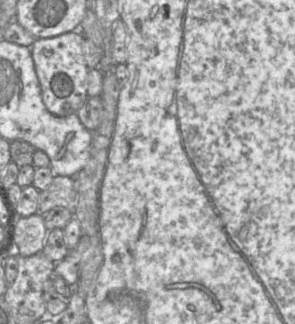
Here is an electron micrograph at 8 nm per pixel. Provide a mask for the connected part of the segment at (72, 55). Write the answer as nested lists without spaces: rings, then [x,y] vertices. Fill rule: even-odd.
[[[79,30],[55,37],[35,38],[30,47],[43,102],[55,116],[74,115],[88,98],[89,68],[83,54],[84,36]]]

